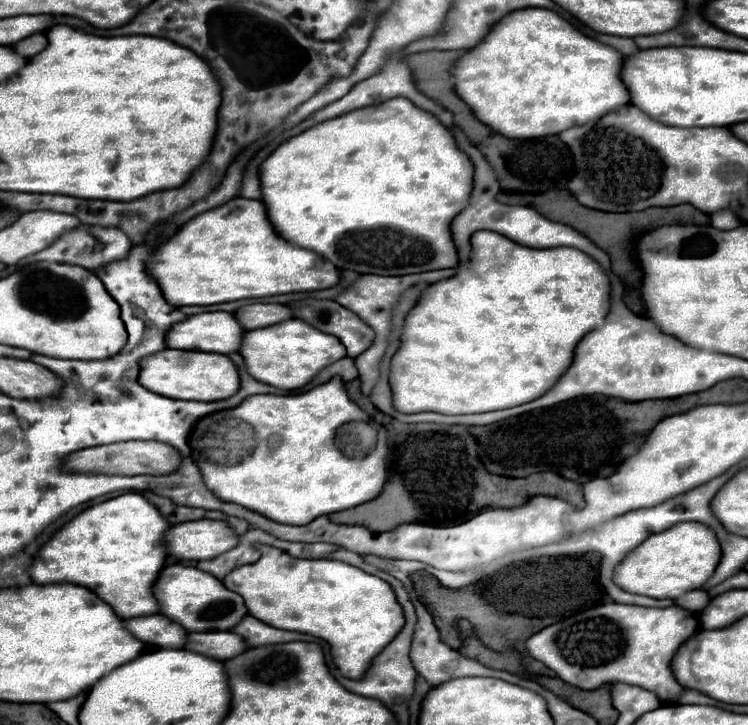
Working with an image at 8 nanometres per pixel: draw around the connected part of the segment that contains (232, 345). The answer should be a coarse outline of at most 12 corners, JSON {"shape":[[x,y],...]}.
{"shape":[[212,311],[174,323],[170,349],[228,355],[244,329],[232,313]]}

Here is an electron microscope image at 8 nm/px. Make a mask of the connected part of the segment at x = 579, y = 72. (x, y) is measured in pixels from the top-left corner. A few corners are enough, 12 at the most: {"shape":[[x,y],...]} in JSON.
{"shape":[[512,11],[452,65],[478,121],[556,135],[626,105],[622,55]]}

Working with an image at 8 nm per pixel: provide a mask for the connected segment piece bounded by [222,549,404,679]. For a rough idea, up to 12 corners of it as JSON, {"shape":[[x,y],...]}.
{"shape":[[270,549],[222,583],[362,677],[404,625],[388,583]]}

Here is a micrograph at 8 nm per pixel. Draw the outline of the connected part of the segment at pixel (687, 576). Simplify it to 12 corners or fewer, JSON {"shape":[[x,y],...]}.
{"shape":[[708,527],[650,535],[612,581],[654,599],[706,583],[720,545]]}

